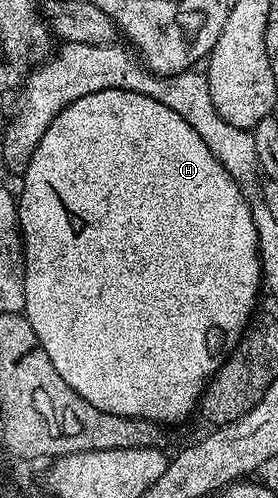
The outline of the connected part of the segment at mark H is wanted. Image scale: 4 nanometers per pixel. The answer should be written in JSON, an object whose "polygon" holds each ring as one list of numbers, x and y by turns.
{"polygon":[[98,90,98,94,86,94,86,98,78,98,78,102,72,102,66,110,62,110,62,114,58,114,54,118,54,122,50,122,46,134,42,134,42,142,38,142,38,146,34,150,34,158,30,158,30,166,23,172,22,180,24,180,24,189,21,190,20,196,18,192,18,219,24,246,23,315,27,316,30,326,34,326,34,334,38,334,38,342,42,346,42,350,46,350,46,354,50,354,50,362,54,362,54,370,58,370,58,374,62,374,62,378,66,378,66,386,70,386,79,396,86,398,86,402,90,402,100,412,131,416,138,420,155,422,160,426,176,424,179,420,186,419,191,412,195,413,208,383,240,344,240,337,249,327,254,316,254,309,258,304,256,291,262,288,260,253,256,247,256,227,252,217,252,204,244,189,236,185,234,178,230,178,230,174,224,169,222,162,218,162,218,158,214,158,214,154,210,154,210,146,206,146,206,142,202,142,202,138,198,138,198,130,194,130,194,126,190,126,190,122,186,122,186,118,182,118,182,114,174,114,174,110,170,110,170,106,162,106,162,102,158,102,154,98,146,98,146,94,134,94,130,90]]}

